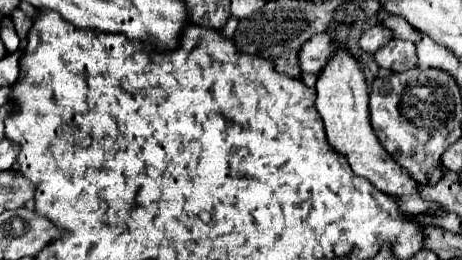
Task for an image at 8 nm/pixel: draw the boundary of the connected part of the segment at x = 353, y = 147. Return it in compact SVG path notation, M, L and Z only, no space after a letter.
M337 24L333 28L331 36L333 36L335 44L339 46L339 50L327 62L327 66L323 68L323 72L319 74L317 84L315 84L315 90L317 90L315 106L317 106L317 110L319 110L319 114L325 122L327 142L331 144L331 148L335 148L339 154L343 154L347 158L351 170L357 176L367 178L377 190L397 198L401 212L437 216L441 212L441 208L435 202L423 200L417 194L417 182L401 166L397 166L397 162L393 162L389 152L377 142L377 136L373 134L371 118L369 118L367 82L365 82L365 76L363 76L357 60L351 56L351 52L345 46L345 40L349 36L349 24Z

